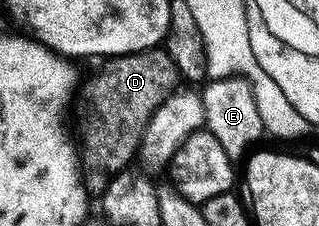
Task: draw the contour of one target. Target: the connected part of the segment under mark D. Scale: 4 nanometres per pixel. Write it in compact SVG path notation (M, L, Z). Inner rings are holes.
M162 47L145 49L143 52L129 53L110 57L87 81L82 81L83 100L91 107L91 116L87 120L87 129L83 132L83 142L79 144L79 160L81 163L81 184L88 193L102 194L109 182L124 168L136 159L139 143L147 123L154 112L174 92L180 83L179 71L173 66L173 60Z

